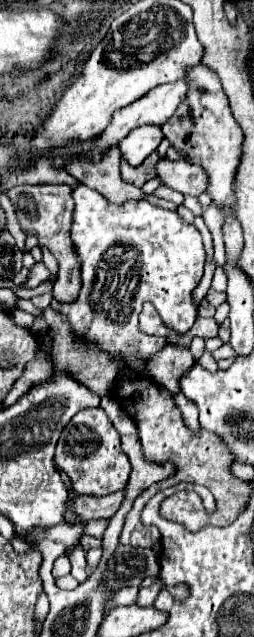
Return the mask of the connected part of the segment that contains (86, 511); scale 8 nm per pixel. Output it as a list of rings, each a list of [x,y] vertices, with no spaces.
[[[125,490],[113,492],[111,496],[101,496],[101,498],[79,496],[75,500],[75,512],[83,522],[89,522],[93,518],[95,520],[97,518],[111,518],[121,508],[123,500],[125,500]]]

